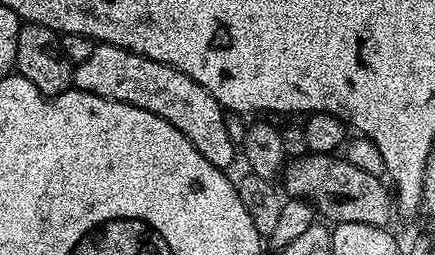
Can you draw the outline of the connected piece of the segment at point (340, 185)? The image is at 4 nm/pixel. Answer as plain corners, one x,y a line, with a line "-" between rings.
307,153
306,157
291,161
284,170
284,179
286,178
286,186
290,189
289,193
293,197
309,202
321,217
323,214
324,217
331,218
331,220
326,219
331,223
351,222
389,227
390,217
395,217
396,214
396,202
392,197
391,187
381,177
378,179
376,175
369,174
364,167
353,166
352,163
338,157
342,156

